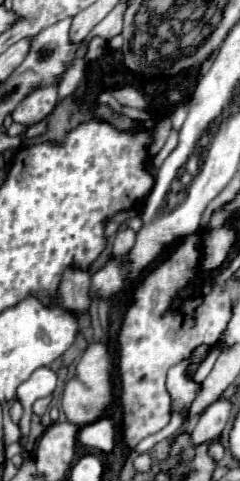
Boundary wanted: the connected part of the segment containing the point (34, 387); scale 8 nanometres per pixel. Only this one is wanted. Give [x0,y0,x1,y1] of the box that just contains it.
[16,367,56,445]

